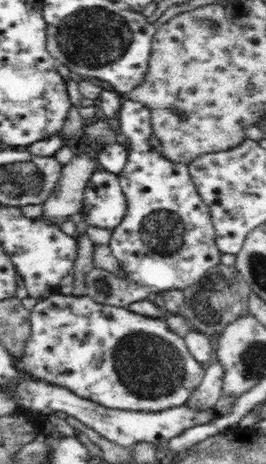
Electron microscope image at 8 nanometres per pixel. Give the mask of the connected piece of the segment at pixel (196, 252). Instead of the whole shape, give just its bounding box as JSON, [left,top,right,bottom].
[108,100,222,293]

